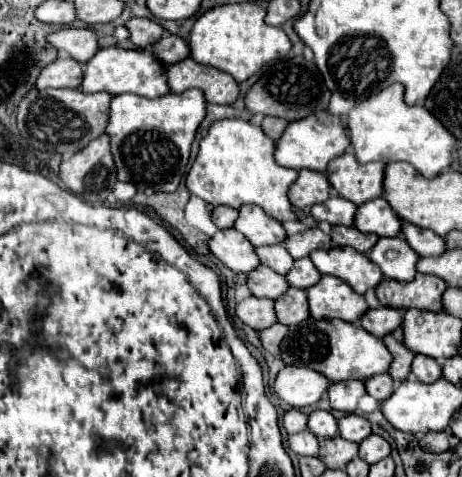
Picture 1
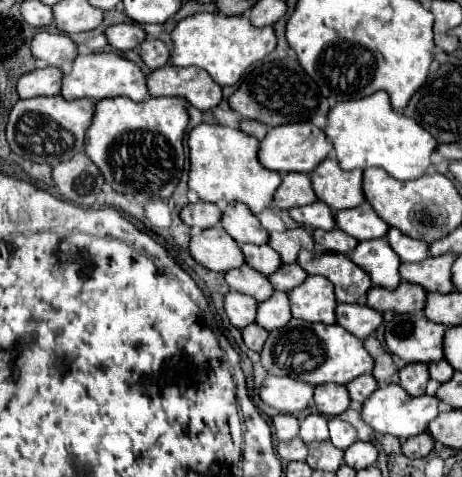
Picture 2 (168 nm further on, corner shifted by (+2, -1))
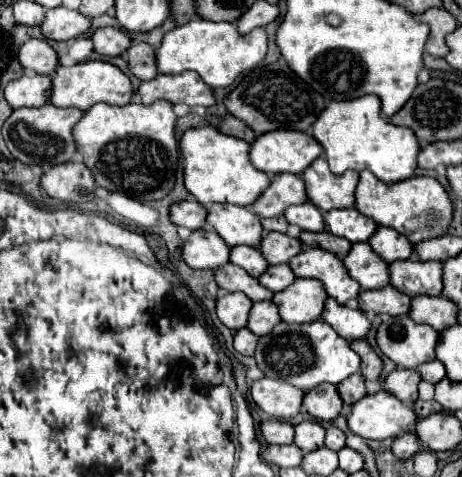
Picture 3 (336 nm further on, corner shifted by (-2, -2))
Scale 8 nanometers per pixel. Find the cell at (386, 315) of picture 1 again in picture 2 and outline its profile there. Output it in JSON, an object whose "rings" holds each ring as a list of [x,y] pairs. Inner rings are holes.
{"rings":[[[338,304],[336,316],[338,316],[340,326],[344,326],[348,332],[352,332],[354,336],[362,340],[374,334],[376,328],[384,322],[380,312],[362,304]]]}

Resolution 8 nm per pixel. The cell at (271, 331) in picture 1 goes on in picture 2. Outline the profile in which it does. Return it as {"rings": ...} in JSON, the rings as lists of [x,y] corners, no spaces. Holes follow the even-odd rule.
{"rings":[[[250,324],[242,330],[242,338],[244,338],[244,344],[250,348],[250,350],[256,350],[260,352],[264,348],[264,342],[268,338],[268,332],[260,326],[260,324]]]}

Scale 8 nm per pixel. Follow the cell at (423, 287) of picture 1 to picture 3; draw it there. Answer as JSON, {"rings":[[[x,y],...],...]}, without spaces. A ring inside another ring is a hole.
{"rings":[[[392,285],[372,291],[360,291],[358,295],[358,309],[364,313],[376,313],[376,315],[404,315],[410,311],[410,297],[396,291]]]}

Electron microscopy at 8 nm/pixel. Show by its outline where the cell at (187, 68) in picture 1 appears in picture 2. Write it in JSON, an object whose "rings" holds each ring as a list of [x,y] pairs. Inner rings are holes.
{"rings":[[[166,64],[148,76],[150,96],[182,96],[198,110],[212,110],[222,100],[222,88],[198,68]]]}

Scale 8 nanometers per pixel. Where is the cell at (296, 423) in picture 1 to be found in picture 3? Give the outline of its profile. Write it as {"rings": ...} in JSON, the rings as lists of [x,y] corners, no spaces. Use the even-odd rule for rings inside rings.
{"rings":[[[270,419],[260,425],[260,435],[268,445],[288,445],[294,439],[294,427],[286,421]]]}

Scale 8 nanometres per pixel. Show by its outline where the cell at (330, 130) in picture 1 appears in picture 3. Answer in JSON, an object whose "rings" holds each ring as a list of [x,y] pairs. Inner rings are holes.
{"rings":[[[276,129],[258,135],[250,145],[250,163],[266,175],[304,171],[322,153],[320,143],[308,133]]]}

